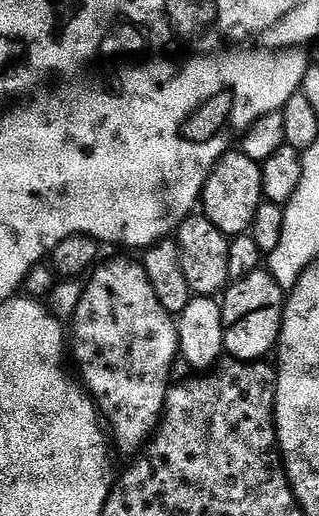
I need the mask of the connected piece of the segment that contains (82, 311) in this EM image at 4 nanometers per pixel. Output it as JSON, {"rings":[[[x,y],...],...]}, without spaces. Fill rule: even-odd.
{"rings":[[[110,261],[107,265],[101,265],[89,274],[90,282],[74,309],[72,357],[78,360],[78,369],[83,377],[81,380],[97,404],[103,410],[114,409],[113,440],[115,437],[124,449],[138,451],[158,428],[162,410],[166,407],[166,395],[172,384],[170,368],[174,365],[174,357],[176,361],[180,353],[178,327],[175,318],[162,306],[160,299],[156,299],[156,291],[152,291],[152,283],[148,283],[148,275],[142,270],[141,264]]]}

